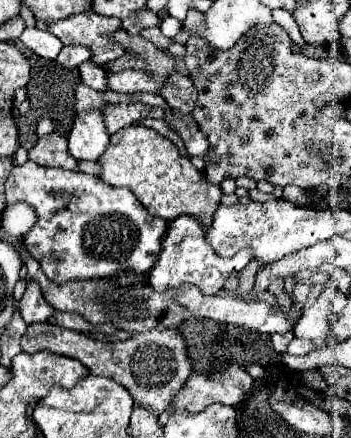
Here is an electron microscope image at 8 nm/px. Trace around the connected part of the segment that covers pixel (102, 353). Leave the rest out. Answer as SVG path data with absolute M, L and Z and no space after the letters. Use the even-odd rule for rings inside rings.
M39 322L27 326L27 332L21 336L21 348L29 354L49 350L81 360L91 370L91 374L113 378L117 384L127 388L133 396L133 402L141 408L147 408L155 416L163 414L169 408L175 394L181 390L191 374L185 340L183 336L179 336L179 330L149 330L143 334L133 334L129 340L123 342L105 344L101 340L95 342L83 332L61 328L49 322Z

